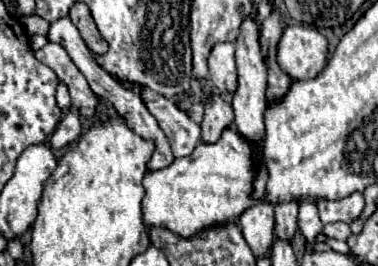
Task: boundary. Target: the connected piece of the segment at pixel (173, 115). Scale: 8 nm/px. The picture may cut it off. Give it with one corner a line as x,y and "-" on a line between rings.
112,76
120,86
132,88
146,104
150,114
158,120
162,132
166,134
170,148
176,158
192,154
196,144
200,142
200,126
190,120
190,116
178,108
178,104
170,98
164,98
162,94
152,92
148,86
128,82
120,76

